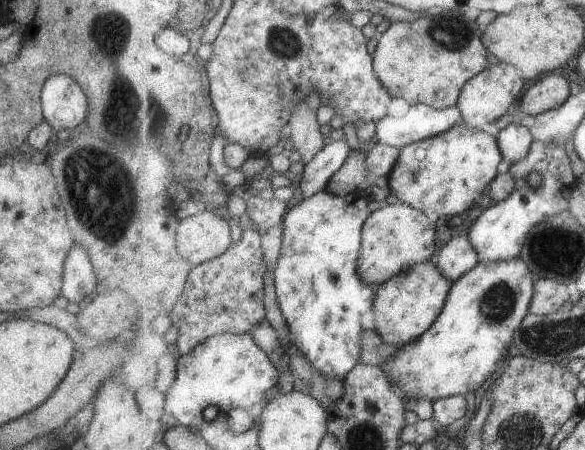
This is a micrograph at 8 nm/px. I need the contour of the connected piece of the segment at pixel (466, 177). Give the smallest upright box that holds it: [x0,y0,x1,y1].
[389,123,504,219]

